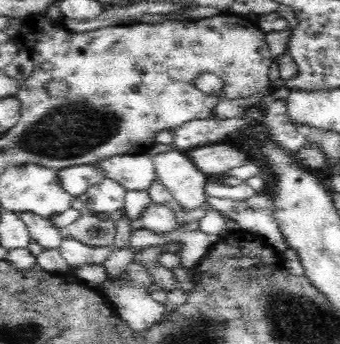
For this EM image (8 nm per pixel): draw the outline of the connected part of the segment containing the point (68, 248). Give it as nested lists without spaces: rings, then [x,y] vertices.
[[[75,236],[63,237],[58,250],[68,266],[104,264],[112,251],[110,246],[90,246]]]

